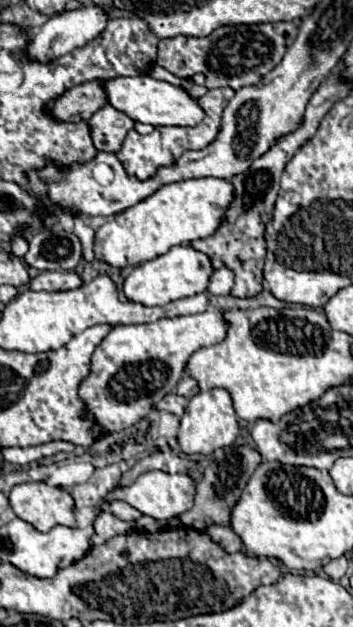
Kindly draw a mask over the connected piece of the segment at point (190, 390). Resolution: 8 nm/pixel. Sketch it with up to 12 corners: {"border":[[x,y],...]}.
{"border":[[182,375],[176,393],[192,399],[200,387],[190,375]]}

